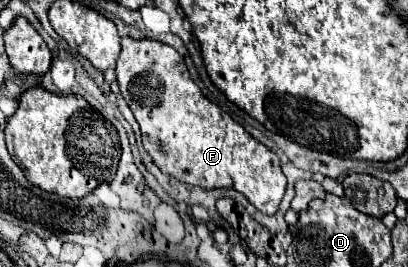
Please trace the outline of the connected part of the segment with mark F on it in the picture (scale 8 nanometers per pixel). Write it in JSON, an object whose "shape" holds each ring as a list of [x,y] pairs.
{"shape":[[[122,39],[122,51],[116,65],[116,81],[120,85],[120,93],[128,107],[132,109],[140,131],[142,145],[146,153],[152,157],[154,165],[164,173],[182,183],[204,187],[204,189],[236,189],[242,193],[260,213],[274,215],[278,211],[280,199],[286,189],[286,177],[282,175],[280,161],[276,153],[256,141],[240,123],[236,123],[228,113],[224,113],[218,105],[210,103],[198,85],[192,81],[182,57],[170,45],[164,45],[154,39]]]}

